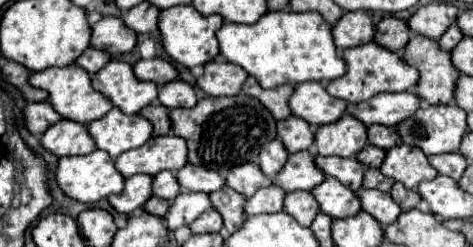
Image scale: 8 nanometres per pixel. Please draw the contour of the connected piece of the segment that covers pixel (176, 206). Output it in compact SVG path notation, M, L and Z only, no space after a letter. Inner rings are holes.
M196 191L180 193L174 199L174 203L172 203L172 207L170 207L168 215L166 215L168 229L174 231L174 229L178 229L182 225L190 225L200 213L208 211L210 207L212 205L208 203L208 195L204 195L204 193L196 193Z

